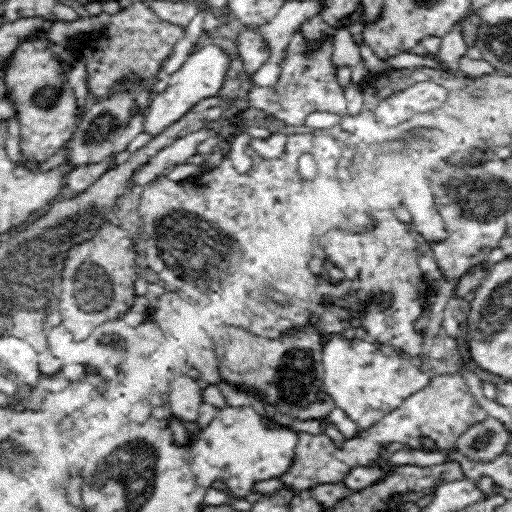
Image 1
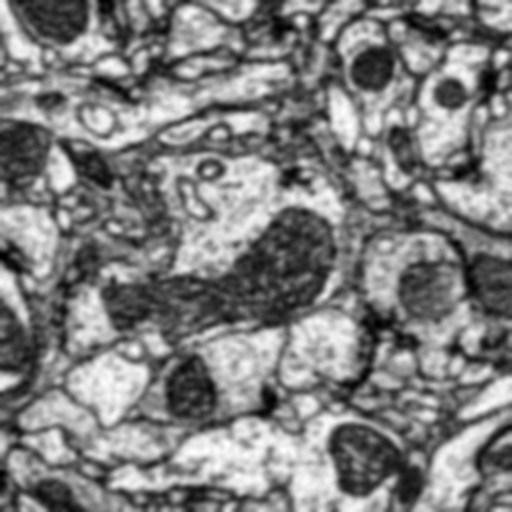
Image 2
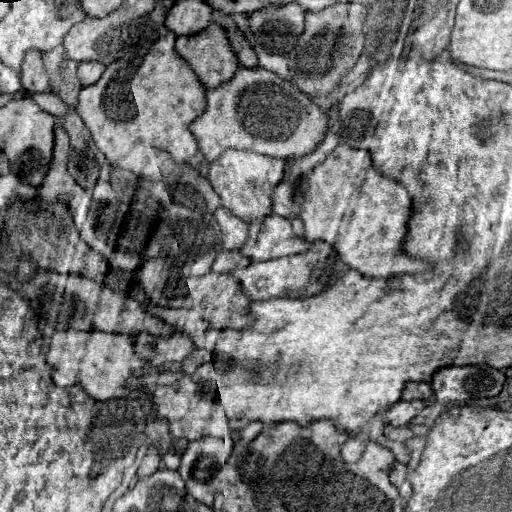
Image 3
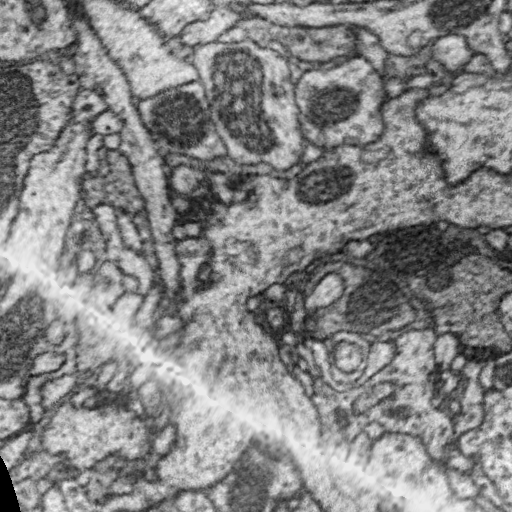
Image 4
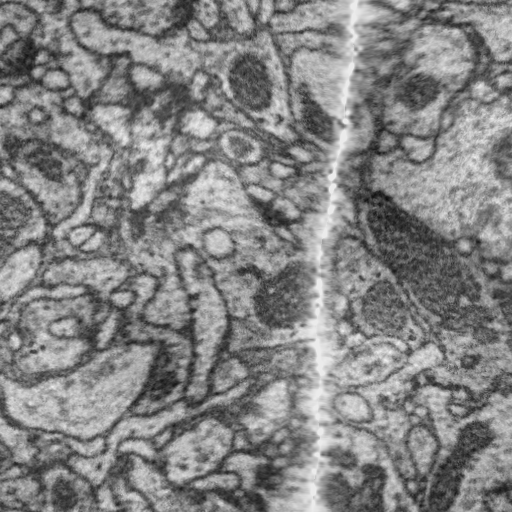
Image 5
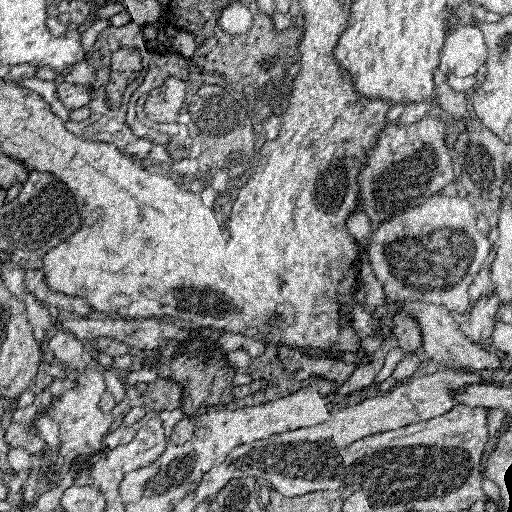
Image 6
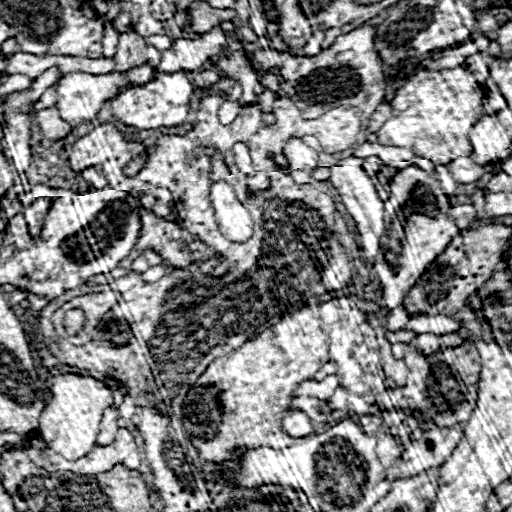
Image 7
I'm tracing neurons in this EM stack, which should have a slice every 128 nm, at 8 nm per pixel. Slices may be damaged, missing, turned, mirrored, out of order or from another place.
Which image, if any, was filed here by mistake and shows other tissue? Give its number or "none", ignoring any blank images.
3

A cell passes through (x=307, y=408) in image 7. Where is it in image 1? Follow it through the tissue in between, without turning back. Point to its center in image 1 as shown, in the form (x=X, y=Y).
(x=174, y=316)

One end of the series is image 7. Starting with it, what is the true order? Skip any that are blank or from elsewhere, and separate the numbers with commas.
7, 2, 1, 5, 4, 6

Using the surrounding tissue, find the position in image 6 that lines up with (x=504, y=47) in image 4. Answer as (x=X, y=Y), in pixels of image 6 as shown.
(x=472, y=10)

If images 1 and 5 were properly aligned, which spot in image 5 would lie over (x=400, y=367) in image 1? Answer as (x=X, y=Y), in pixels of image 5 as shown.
(x=50, y=388)

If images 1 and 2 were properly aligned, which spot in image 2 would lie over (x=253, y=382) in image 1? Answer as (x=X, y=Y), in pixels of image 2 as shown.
(x=226, y=385)

